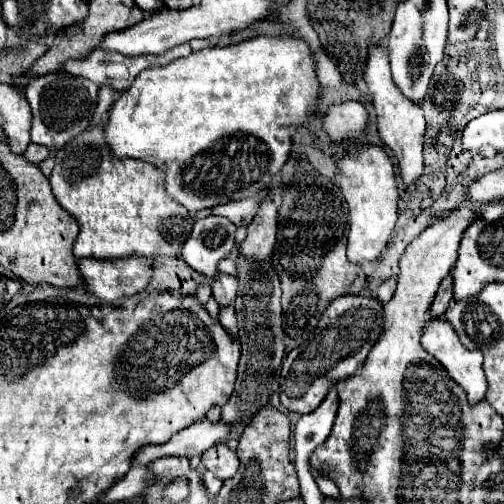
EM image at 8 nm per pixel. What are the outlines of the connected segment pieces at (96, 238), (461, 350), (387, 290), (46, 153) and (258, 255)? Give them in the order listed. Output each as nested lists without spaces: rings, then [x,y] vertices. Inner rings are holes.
[[[98,125],[90,131],[84,131],[60,151],[56,151],[56,167],[50,175],[52,193],[62,209],[66,209],[74,219],[78,219],[80,233],[74,243],[74,257],[92,257],[100,261],[108,259],[124,259],[132,255],[140,257],[174,257],[180,253],[180,247],[188,239],[192,231],[192,215],[180,207],[170,195],[164,191],[164,173],[156,171],[150,163],[138,159],[112,159],[108,153],[108,145],[104,141],[104,125]]]
[[[428,317],[426,319],[426,325],[422,329],[422,347],[446,367],[448,375],[456,383],[460,383],[464,387],[470,403],[478,403],[484,397],[488,383],[486,383],[484,371],[482,371],[482,355],[480,355],[480,351],[468,351],[460,343],[460,339],[456,337],[456,331],[452,331],[452,325],[448,325],[448,321],[444,317]]]
[[[390,277],[390,279],[386,279],[380,287],[378,287],[378,291],[376,291],[376,295],[378,295],[378,299],[380,301],[390,301],[392,299],[392,295],[394,295],[394,291],[396,291],[396,277]]]
[[[30,143],[28,145],[28,149],[24,151],[24,157],[28,159],[28,161],[32,161],[32,163],[40,163],[40,161],[44,161],[46,157],[50,157],[50,149],[48,147],[40,147],[40,145],[36,145],[36,143]]]
[[[272,195],[260,203],[256,217],[248,225],[248,237],[240,245],[240,255],[252,257],[252,259],[270,259],[272,249],[276,245],[276,225],[278,225],[278,213],[276,203]]]

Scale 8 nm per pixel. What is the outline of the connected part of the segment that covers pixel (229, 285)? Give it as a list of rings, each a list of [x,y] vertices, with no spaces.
[[[218,273],[218,275],[212,279],[212,293],[214,293],[214,297],[218,299],[220,305],[234,303],[236,289],[238,289],[238,281],[236,281],[236,277],[232,277],[232,275]]]

